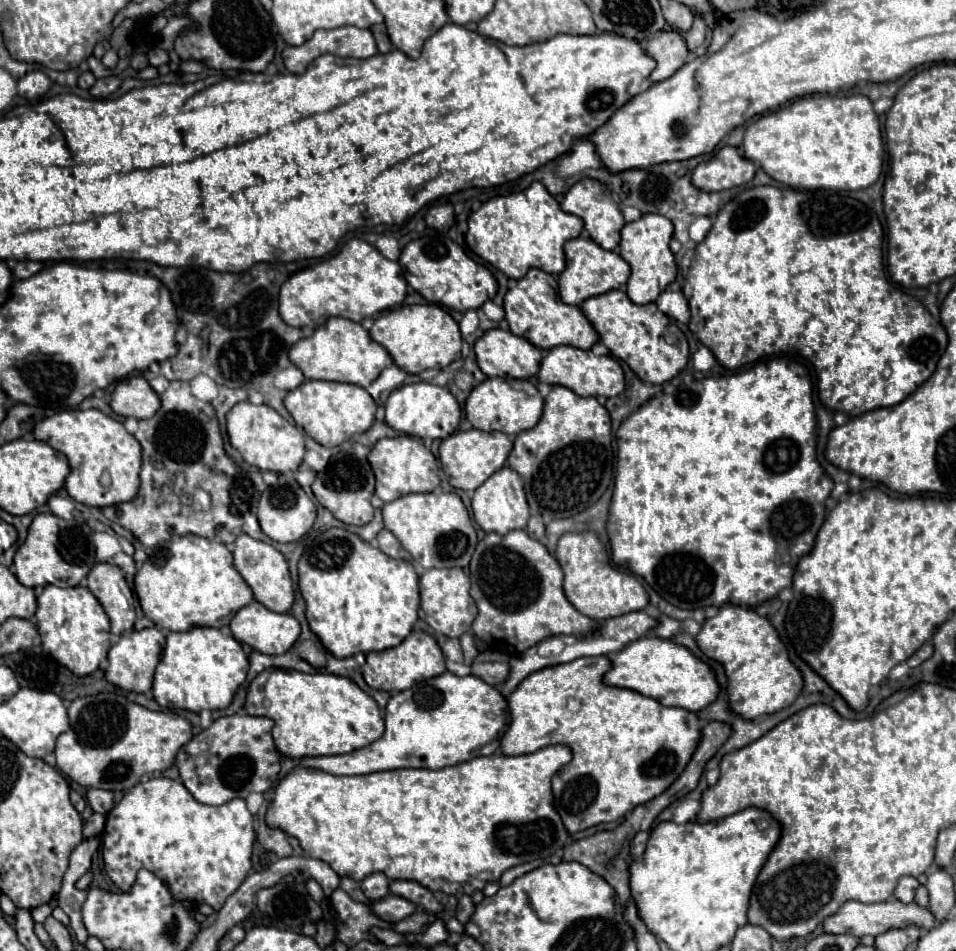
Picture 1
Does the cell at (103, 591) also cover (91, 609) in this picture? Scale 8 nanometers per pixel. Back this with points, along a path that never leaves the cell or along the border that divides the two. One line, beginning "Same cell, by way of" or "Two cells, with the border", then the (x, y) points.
Two cells, with the border (85, 584), (108, 614), (111, 623), (110, 631), (113, 637)

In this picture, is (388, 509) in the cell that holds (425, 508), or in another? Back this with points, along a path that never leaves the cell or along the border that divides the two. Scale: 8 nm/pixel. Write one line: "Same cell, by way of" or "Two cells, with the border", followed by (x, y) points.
Same cell, by way of (410, 501)

